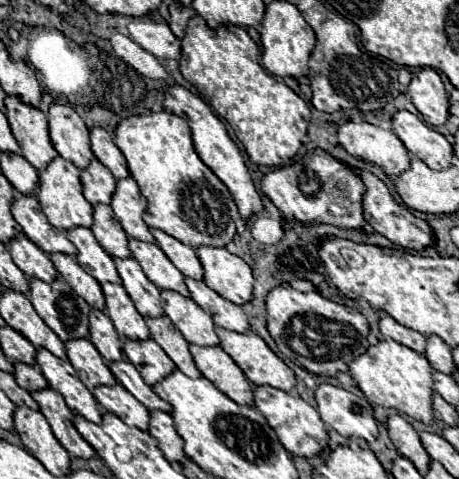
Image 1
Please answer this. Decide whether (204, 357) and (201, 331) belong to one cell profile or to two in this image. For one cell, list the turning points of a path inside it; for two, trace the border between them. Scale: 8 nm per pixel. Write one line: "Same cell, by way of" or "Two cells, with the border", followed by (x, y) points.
Two cells, with the border (190, 345), (196, 344), (197, 346), (204, 347), (220, 346)

